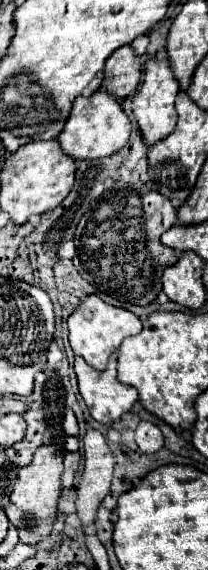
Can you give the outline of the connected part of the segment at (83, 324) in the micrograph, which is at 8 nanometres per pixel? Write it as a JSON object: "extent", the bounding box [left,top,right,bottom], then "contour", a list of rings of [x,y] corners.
{"extent":[68,295,140,423],"contour":[[[88,295],[68,317],[68,329],[70,345],[76,355],[74,371],[78,377],[78,389],[90,415],[98,423],[112,423],[120,419],[138,401],[138,391],[116,379],[116,357],[120,343],[126,337],[140,333],[140,319],[126,309],[104,303],[98,295]]]}

